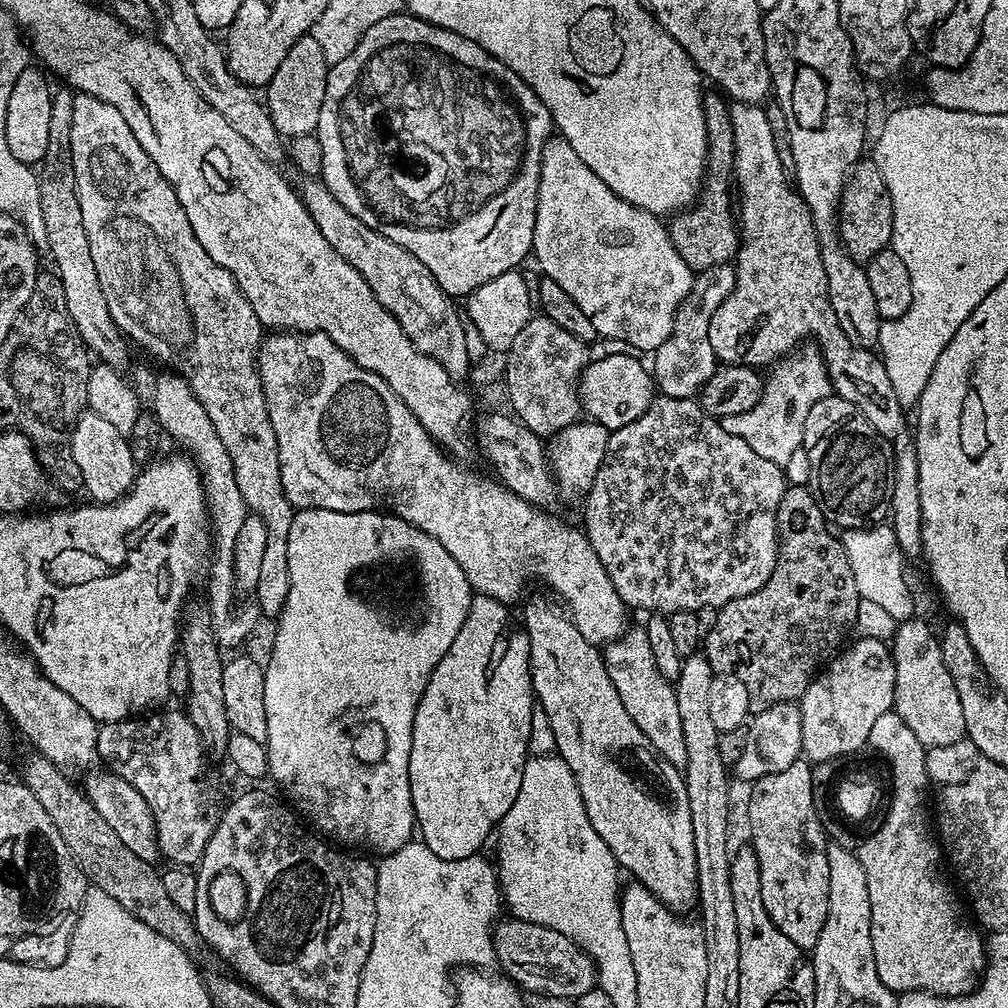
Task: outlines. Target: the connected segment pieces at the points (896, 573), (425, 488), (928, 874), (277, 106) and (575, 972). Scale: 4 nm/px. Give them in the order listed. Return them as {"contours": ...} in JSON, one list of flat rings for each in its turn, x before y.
{"contours":[[[887,523,863,528,845,528,842,532,842,543,846,550,846,558,850,558,850,570,854,570,854,582,858,586,858,594,865,605,873,604,881,608,892,622,903,622,913,615,912,592,908,589,908,580,904,577,906,557,900,551,898,538,894,538,894,530]],[[273,331,260,341,260,351,256,353,256,368,260,371,260,381,266,398,270,426,274,426,274,438,278,442,278,462,282,470,282,486,286,490,286,498,292,504,293,509,321,508,339,512,383,510,410,522,410,526,430,534,430,538,438,538,438,542,442,542,442,546,446,546,450,558,454,558,454,562,458,562,458,566,462,566,462,574,466,574,473,593,489,596,498,602,512,606,515,605,516,599,519,601,525,595,524,587,527,586,528,580,537,576,542,583,549,584,557,592,555,595,566,605,566,611,572,617,572,621,576,623,576,629,580,631,582,638,586,638,597,646,607,646,610,641,618,640,624,635,630,624,628,621,629,609,622,602,622,598,618,598,618,590,614,590,614,582,610,582,610,574,606,574,606,566,602,566,598,554,594,554,594,546,590,546,588,537,584,535,583,531,577,525,575,528,574,525,567,524,566,521,559,520,556,516,551,516,551,511,524,501,518,494,512,493,506,485,495,479,487,480,486,477,479,476,476,472,467,472,458,461,451,460,440,449,443,447,433,440,432,435,422,426,422,422,418,422,418,418,414,418,414,414,410,414,406,402,402,402,402,398,398,398,394,394,394,390,390,390,388,383,382,378,378,378,378,374,358,366,358,362,354,362,354,358,350,358,344,353,333,340,326,338,326,334]],[[895,710,875,720,868,744,885,760,883,763,890,773,890,799,886,811,876,831,858,844,862,870,866,870,866,890,870,890,870,918,874,929,878,978,882,978,886,987,897,994,932,992,935,996,967,996,969,992,976,991,984,975,986,940,971,919,964,920,965,905,957,889,948,885,940,869,942,849,937,837,928,836,930,804,924,801,924,791,930,788,930,781,926,774,925,746,918,742,914,730,910,730,910,726,898,718]],[[309,34,298,38,290,46,290,54,282,58,282,66,266,85,266,107,281,137,311,136,318,126,318,114,322,114,322,98,326,98,326,78,329,64,322,54,322,46]],[[501,919,493,927,492,941,496,951,496,964,504,967,501,968,503,975,513,984,525,993,557,996,568,1002,574,1002,579,996,586,994,586,990,597,987,595,960,576,947,573,940,566,938,566,934,529,920,507,919]]]}

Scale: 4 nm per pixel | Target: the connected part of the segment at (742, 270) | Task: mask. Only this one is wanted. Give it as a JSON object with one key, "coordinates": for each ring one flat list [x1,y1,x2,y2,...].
{"coordinates":[[733,103,730,107,730,126,734,126,734,166,732,167,732,175,734,177,734,192,738,197,740,248,736,252,734,261,736,288,726,298,726,302,722,302,722,306,718,306,718,310,714,310,714,314,710,318,710,346,714,350,717,361,720,364,750,364,753,366,765,364,765,366,768,366,779,360,781,356,793,351,801,342,811,338,818,345,820,351,824,353,824,360,828,363,828,375,832,378,832,387,835,395,841,396,846,402,854,405,864,416,864,424,871,431,877,432,879,436,884,437,885,441,893,442,892,440,902,439,904,436,904,412,906,412,906,408,905,405,898,402,898,394,894,394,894,386,890,386,890,378,886,375,886,366,883,360,880,359,875,351,854,346,854,342,850,342,850,338,846,338,846,334,842,334,842,326,838,322,838,314,834,314,834,306,830,306,828,287,826,286,826,266,822,266,822,254,818,246,818,234,814,230,812,215,806,206,806,202,800,197,799,192,796,191,793,181,790,179,789,169,784,168,782,166,782,158,778,158,778,150,774,146,774,130,770,130,767,111,757,104]]}

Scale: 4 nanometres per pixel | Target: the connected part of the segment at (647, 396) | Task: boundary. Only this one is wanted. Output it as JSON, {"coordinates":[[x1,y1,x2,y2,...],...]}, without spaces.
{"coordinates":[[616,350,601,360,593,359,585,366,580,376,578,391,580,406,588,412,595,423,615,430,634,422,634,418,642,418,654,399,654,377,639,355,629,354,624,350]]}

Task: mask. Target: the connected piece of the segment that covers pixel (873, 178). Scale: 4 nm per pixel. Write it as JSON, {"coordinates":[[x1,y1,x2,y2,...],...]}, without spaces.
{"coordinates":[[862,158,853,166,848,181,844,183,840,199,840,237,856,264,868,265,870,258,889,247,894,230,894,210,890,202,890,190,886,190,886,178,878,170,876,161]]}

